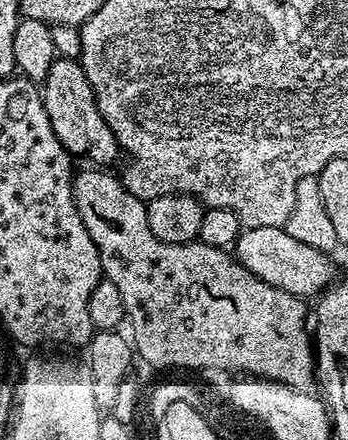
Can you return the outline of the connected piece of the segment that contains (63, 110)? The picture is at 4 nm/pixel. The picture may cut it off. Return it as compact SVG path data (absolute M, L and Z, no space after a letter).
M56 57L41 93L45 108L49 112L49 120L53 124L53 132L59 137L68 154L88 154L97 162L111 162L120 154L121 147L115 140L115 134L105 124L95 103L89 80L76 59Z

